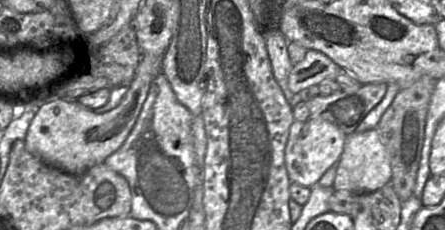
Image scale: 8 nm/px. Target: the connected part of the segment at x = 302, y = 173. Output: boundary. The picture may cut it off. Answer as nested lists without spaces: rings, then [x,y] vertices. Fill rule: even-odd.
[[[318,118],[294,121],[285,147],[285,165],[291,183],[313,188],[333,165],[337,165],[346,136],[333,124]]]

